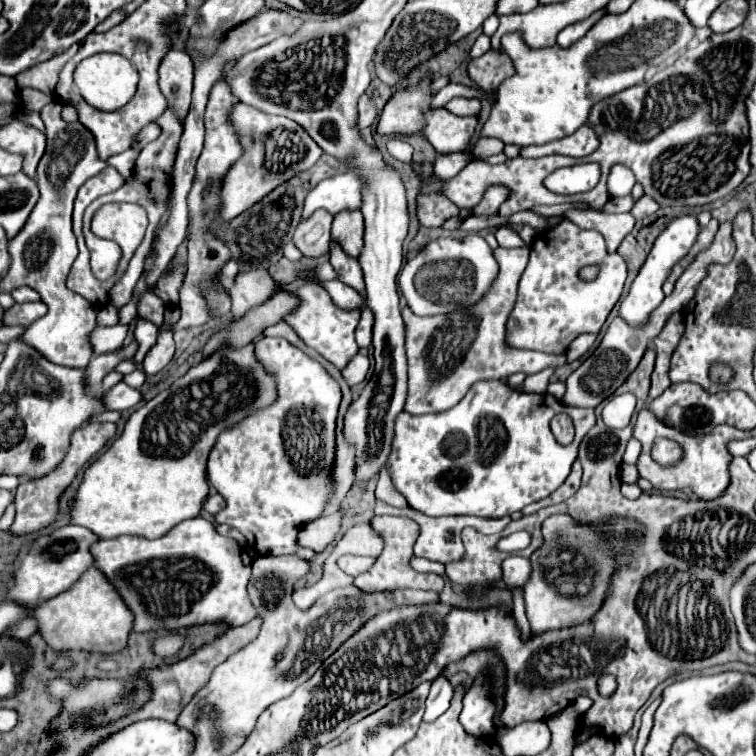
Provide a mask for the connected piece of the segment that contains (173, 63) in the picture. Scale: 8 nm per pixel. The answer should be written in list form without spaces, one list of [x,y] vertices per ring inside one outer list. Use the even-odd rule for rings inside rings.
[[[170,51],[160,65],[160,89],[168,99],[170,107],[180,115],[186,117],[188,113],[193,89],[193,64],[188,55],[180,51]]]

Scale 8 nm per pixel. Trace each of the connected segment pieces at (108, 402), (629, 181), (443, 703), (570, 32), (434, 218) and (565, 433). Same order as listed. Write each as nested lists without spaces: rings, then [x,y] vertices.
[[[122,381],[116,383],[114,387],[110,387],[110,389],[104,393],[104,397],[102,397],[104,405],[106,405],[108,409],[112,409],[112,411],[130,409],[130,407],[134,407],[140,399],[142,399],[142,393],[136,391],[136,389],[132,389],[132,387],[128,387],[128,385],[122,383]]]
[[[628,169],[626,173],[620,173],[620,171],[618,171],[618,179],[608,179],[608,193],[610,193],[612,197],[630,195],[634,183],[636,183],[636,179],[634,179],[634,175],[632,175],[630,169]]]
[[[444,677],[434,679],[432,687],[430,687],[430,695],[426,699],[426,711],[424,711],[422,721],[438,719],[450,707],[452,695],[454,695],[454,691],[452,691],[452,685],[448,683],[448,679],[444,679]]]
[[[600,9],[600,11],[596,11],[592,17],[580,21],[580,23],[576,23],[576,25],[572,23],[568,29],[564,29],[564,31],[558,35],[558,45],[560,45],[560,47],[570,47],[572,43],[576,43],[580,37],[584,37],[584,35],[588,33],[588,29],[590,29],[604,13],[606,13],[606,11]]]
[[[442,193],[418,195],[418,219],[424,227],[442,227],[446,219],[458,215],[458,207]]]
[[[566,414],[556,415],[550,423],[552,433],[561,445],[567,445],[573,440],[574,426]]]

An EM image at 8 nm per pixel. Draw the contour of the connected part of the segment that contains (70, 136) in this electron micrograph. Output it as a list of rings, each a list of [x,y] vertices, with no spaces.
[[[50,103],[40,111],[46,127],[46,153],[40,159],[36,171],[40,199],[30,213],[24,229],[16,235],[16,239],[12,239],[10,279],[24,279],[24,285],[32,287],[40,295],[40,301],[48,307],[48,313],[34,321],[26,329],[22,339],[56,365],[84,369],[92,359],[88,335],[96,327],[96,315],[100,307],[66,287],[66,277],[78,255],[76,237],[72,233],[72,205],[80,185],[86,179],[98,175],[106,167],[106,163],[98,159],[92,133],[78,121],[64,123],[60,119],[60,109],[60,103]]]

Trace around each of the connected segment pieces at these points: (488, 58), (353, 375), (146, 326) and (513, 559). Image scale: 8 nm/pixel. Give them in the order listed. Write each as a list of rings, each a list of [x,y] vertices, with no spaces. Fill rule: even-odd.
[[[490,49],[482,57],[472,59],[468,63],[468,77],[482,89],[482,91],[496,91],[498,85],[512,77],[516,73],[512,59],[506,55],[506,51],[500,49]]]
[[[354,355],[350,361],[348,361],[348,367],[342,369],[342,377],[346,379],[346,383],[350,387],[362,383],[366,379],[366,373],[368,373],[368,367],[370,367],[370,361],[368,357],[364,355]]]
[[[138,319],[138,321],[136,321],[136,327],[134,327],[134,337],[136,337],[138,345],[140,345],[138,353],[134,355],[134,361],[142,363],[142,359],[144,359],[146,351],[148,351],[148,349],[156,343],[156,337],[158,337],[158,327],[156,327],[154,323],[146,321],[146,319]]]
[[[510,555],[502,563],[502,579],[508,587],[522,587],[530,577],[530,561],[528,558]]]

